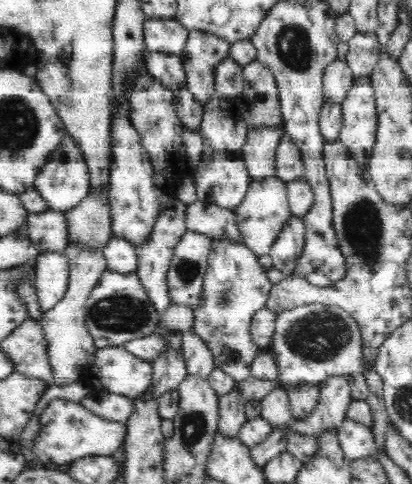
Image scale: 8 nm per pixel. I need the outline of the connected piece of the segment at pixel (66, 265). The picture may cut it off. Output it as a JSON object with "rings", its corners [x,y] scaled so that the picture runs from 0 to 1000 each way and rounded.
{"rings":[[[112,521],[87,533],[85,597],[97,638],[112,645],[160,607],[172,541],[155,521]]]}

